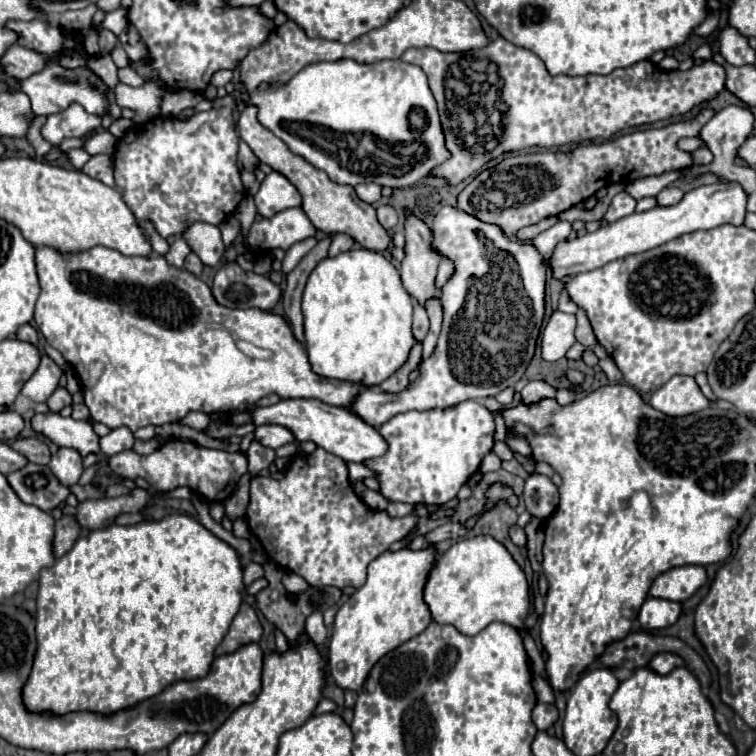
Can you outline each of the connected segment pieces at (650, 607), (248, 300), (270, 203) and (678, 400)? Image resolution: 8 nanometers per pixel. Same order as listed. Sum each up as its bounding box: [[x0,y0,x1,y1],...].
[[639,598,681,630],[213,262,281,310],[255,172,301,218],[649,374,711,416]]

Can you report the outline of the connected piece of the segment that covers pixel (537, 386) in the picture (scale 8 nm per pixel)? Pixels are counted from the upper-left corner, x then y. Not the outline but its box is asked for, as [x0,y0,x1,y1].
[521,380,557,404]

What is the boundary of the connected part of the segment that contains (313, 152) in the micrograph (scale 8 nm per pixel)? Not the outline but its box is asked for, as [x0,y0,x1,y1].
[245,60,451,188]

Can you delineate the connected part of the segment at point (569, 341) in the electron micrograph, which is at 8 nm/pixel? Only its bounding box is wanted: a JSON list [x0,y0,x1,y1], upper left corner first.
[541,310,575,362]

